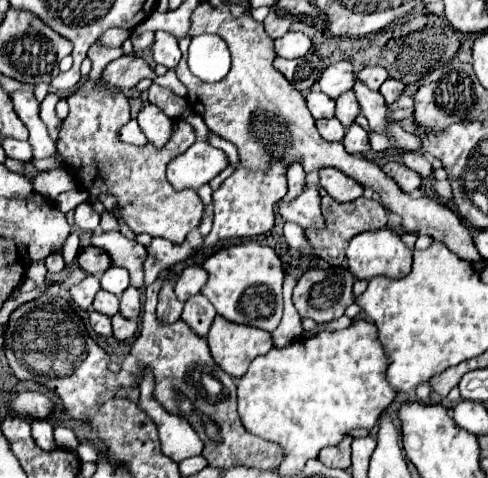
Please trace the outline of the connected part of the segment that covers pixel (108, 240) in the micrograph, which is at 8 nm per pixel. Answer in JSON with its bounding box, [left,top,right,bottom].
[90,230,144,288]

